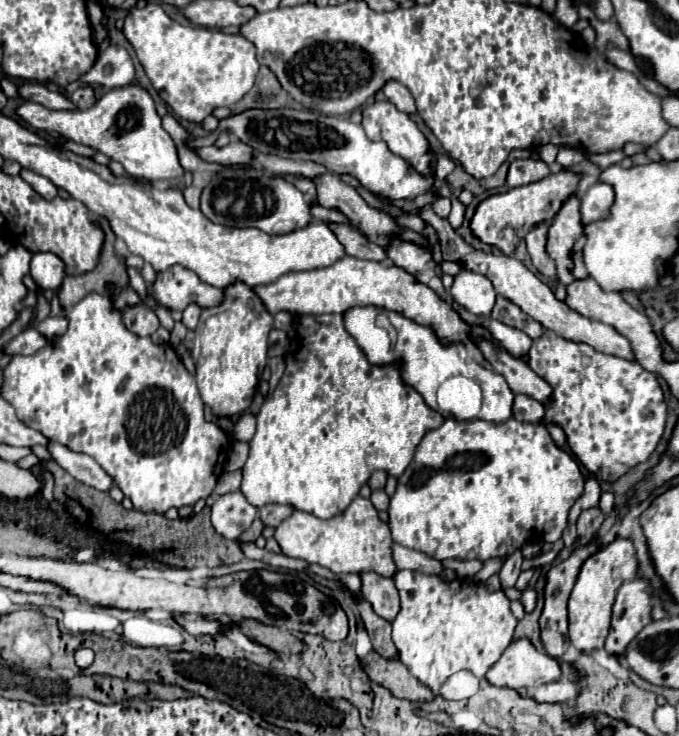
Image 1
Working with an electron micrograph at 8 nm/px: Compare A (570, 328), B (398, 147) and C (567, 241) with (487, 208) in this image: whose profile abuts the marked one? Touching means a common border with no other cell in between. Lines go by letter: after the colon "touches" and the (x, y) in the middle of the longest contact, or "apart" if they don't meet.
A: touches (504, 254)
B: apart
C: touches (563, 204)

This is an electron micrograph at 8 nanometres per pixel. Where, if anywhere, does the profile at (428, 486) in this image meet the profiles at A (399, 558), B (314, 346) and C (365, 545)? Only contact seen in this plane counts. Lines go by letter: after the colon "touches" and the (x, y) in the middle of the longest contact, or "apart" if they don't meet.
A: touches (418, 550)
B: touches (419, 444)
C: touches (390, 532)

